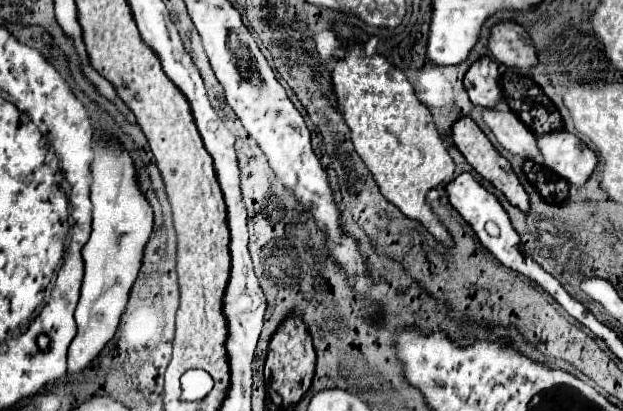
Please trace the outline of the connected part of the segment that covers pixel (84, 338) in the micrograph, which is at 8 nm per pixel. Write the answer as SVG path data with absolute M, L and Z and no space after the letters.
M102 136L102 140L94 144L94 150L96 150L92 162L94 182L90 194L94 204L94 222L92 236L82 248L86 272L82 282L82 296L74 314L78 334L68 350L70 374L84 370L98 356L104 344L114 336L120 316L128 304L128 292L142 266L142 252L152 234L154 224L152 208L136 184L136 172L128 152L124 152L120 144L110 142L108 136Z

